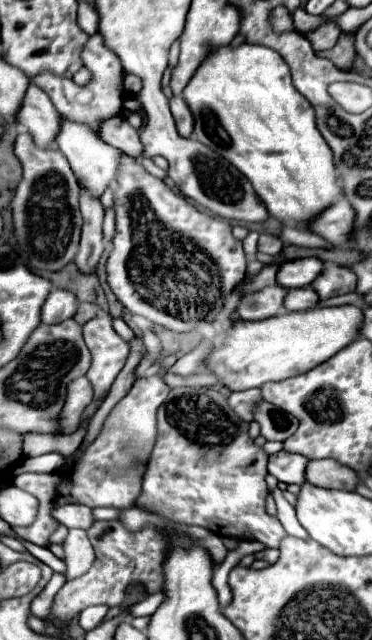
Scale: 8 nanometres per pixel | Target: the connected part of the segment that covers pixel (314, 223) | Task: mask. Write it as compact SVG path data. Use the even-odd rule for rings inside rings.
M341 196L321 214L317 214L307 224L307 230L311 230L313 234L319 234L321 238L325 238L335 246L341 246L341 244L347 244L351 226L353 226L353 208L349 206L349 200Z

